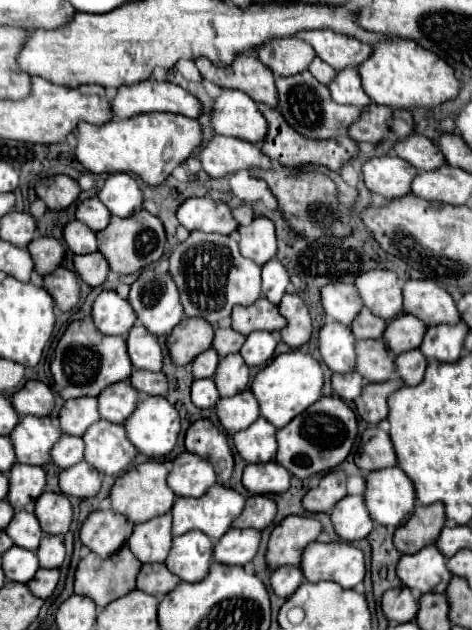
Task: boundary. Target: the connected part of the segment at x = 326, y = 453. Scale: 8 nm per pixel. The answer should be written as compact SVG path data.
M336 395L322 397L314 405L310 405L306 413L300 413L298 417L294 417L294 421L276 431L276 461L300 479L306 479L320 471L330 471L348 457L356 439L356 431L358 425L354 411Z

